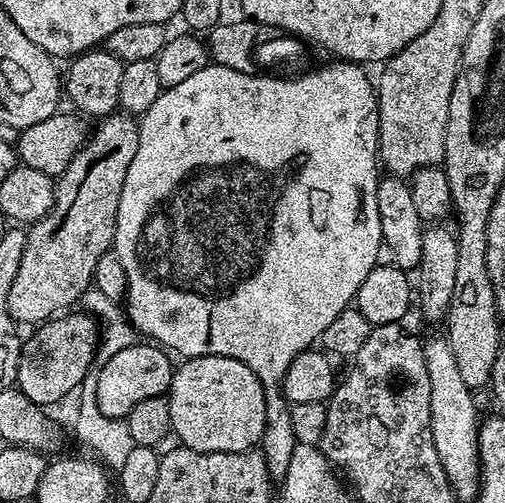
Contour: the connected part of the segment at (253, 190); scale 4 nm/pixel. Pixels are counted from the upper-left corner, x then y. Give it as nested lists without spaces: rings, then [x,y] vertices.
[[[355,62],[332,63],[336,64],[316,68],[297,80],[275,80],[272,76],[256,76],[252,72],[209,66],[186,78],[186,82],[178,82],[178,86],[165,88],[158,102],[139,117],[140,145],[134,154],[134,162],[130,162],[128,167],[116,215],[114,248],[124,266],[124,277],[128,279],[126,313],[132,327],[141,337],[151,338],[177,357],[229,356],[240,360],[259,378],[270,409],[259,447],[266,458],[268,473],[276,482],[283,481],[286,470],[290,470],[290,454],[294,454],[297,445],[294,426],[290,426],[289,405],[282,391],[284,376],[292,360],[300,352],[311,349],[315,345],[312,343],[323,337],[326,326],[330,326],[340,311],[355,301],[366,274],[377,267],[376,255],[382,252],[376,197],[380,138],[380,112],[376,109],[378,92],[373,81],[372,84],[368,81],[364,73],[367,71],[361,65]]]

